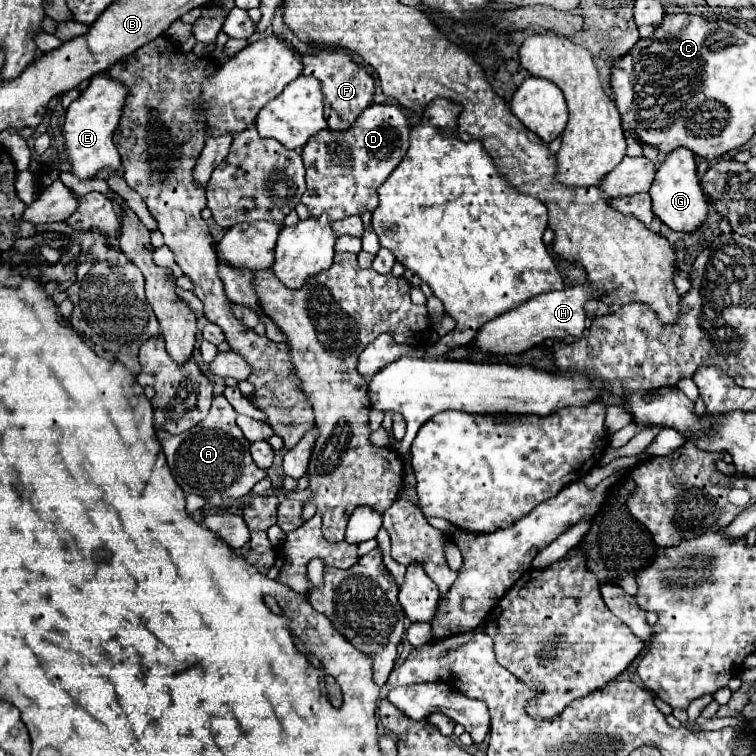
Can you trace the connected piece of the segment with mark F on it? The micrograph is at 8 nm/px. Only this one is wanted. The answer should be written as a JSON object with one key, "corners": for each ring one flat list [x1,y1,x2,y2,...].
{"corners":[[323,50,315,56,305,54,305,56,301,56,301,62,305,66,303,74,313,76,323,84,325,118,329,122,329,128,335,132,349,130,355,124,355,120,361,116,361,112,367,106,371,106,371,102,373,102,375,82,371,78,371,74,363,66,355,64,347,52,337,52,337,50,333,50,333,52]]}

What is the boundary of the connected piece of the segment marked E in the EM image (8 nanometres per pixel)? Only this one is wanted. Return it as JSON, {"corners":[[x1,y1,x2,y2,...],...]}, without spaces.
{"corners":[[97,74,91,78,87,90,83,90,81,96,67,108,63,124,65,152,69,154,67,162,71,166,71,174,77,176,79,180,91,180,103,168,121,166,121,156,113,144,113,132,119,124,119,114,123,110,125,96,127,90,123,90,119,82,111,82,111,78,107,78,105,74]]}

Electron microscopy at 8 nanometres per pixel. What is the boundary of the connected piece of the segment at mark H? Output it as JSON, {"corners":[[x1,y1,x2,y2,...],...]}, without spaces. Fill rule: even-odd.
{"corners":[[583,284,529,298,523,304,487,322,483,330,479,330,475,346,479,346,481,350,491,350,493,354,519,354,535,344,541,344,547,338,565,338,565,336,579,338,585,330,585,318,587,318,585,304,593,298,593,292,595,290,591,284]]}

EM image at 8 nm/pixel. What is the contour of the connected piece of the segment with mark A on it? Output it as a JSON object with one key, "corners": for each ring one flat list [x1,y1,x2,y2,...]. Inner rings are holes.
{"corners":[[215,396,207,418,199,426,195,426,195,432,187,430,177,436,157,432,169,470,185,494,197,494,207,502,217,500,219,504,223,500,229,502,245,496,261,478,265,478,267,472,255,466,249,454,249,442,237,428,235,418,237,412,233,410,233,406,223,396]]}

